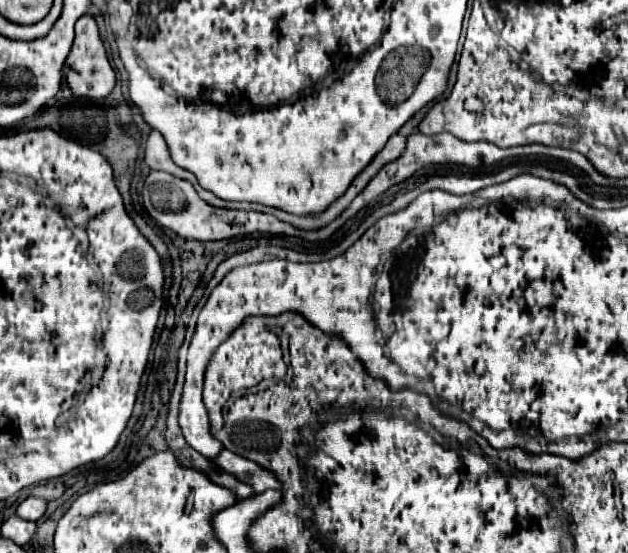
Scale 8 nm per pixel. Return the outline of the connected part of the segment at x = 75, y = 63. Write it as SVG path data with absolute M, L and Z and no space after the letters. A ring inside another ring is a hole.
M81 16L75 24L75 40L63 64L63 76L71 92L75 96L85 96L85 98L105 98L115 86L115 72L107 60L105 48L97 32L97 24L91 16Z

